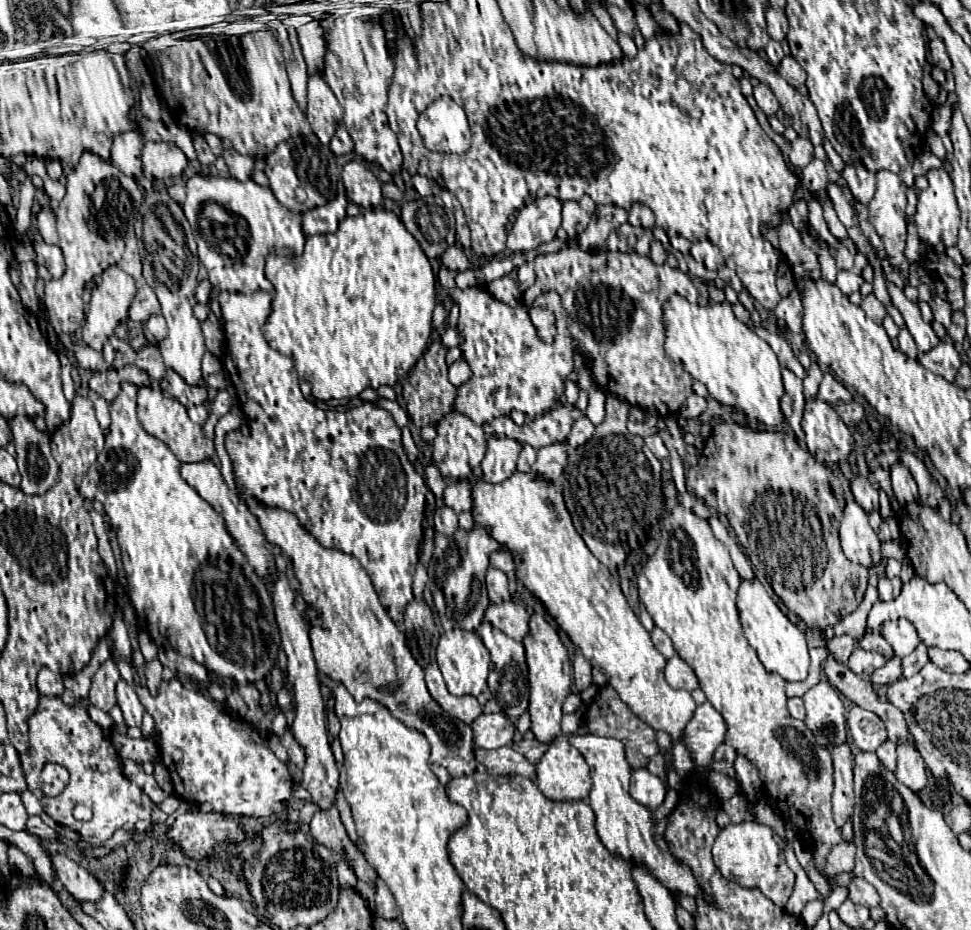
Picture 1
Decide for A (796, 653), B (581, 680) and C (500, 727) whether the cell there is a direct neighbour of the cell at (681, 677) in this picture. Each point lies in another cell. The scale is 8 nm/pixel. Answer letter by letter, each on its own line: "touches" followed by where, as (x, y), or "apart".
A: apart
B: apart
C: apart

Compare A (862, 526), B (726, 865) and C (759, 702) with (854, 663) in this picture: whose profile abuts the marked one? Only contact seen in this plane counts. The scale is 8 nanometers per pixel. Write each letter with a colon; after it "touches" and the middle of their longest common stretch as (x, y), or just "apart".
A: apart
B: apart
C: apart

